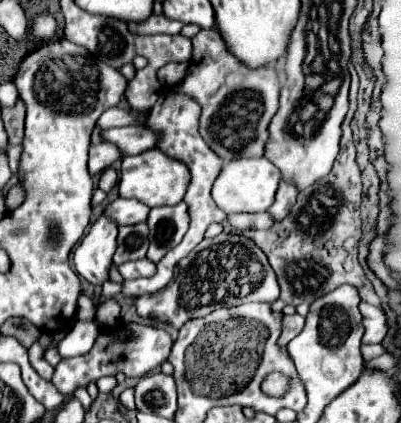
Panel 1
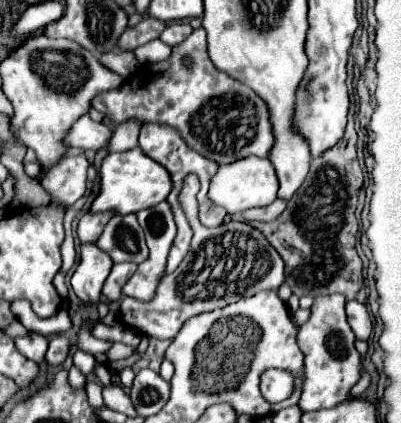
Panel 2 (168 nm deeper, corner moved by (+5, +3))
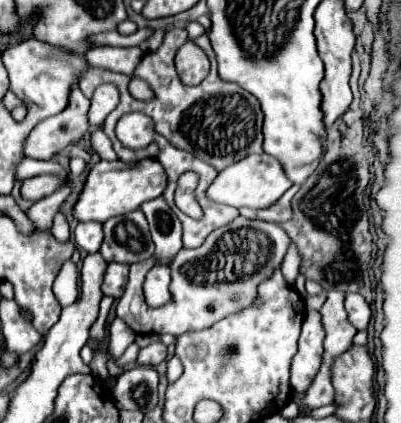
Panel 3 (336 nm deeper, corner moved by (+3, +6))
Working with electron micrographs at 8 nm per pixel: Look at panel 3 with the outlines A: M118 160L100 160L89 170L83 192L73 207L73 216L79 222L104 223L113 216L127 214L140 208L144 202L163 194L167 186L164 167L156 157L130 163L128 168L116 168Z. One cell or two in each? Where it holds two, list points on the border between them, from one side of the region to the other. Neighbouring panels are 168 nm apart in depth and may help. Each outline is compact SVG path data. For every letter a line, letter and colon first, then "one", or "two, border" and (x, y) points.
A: one

